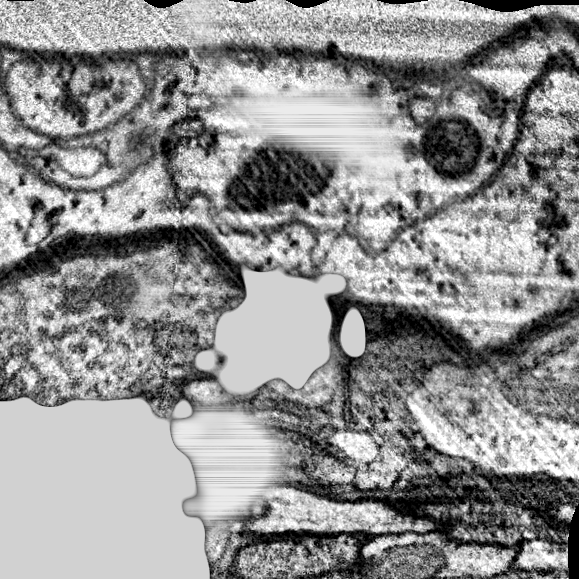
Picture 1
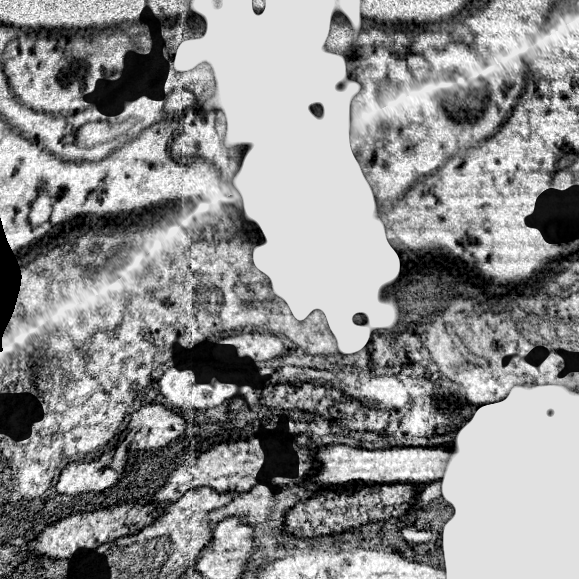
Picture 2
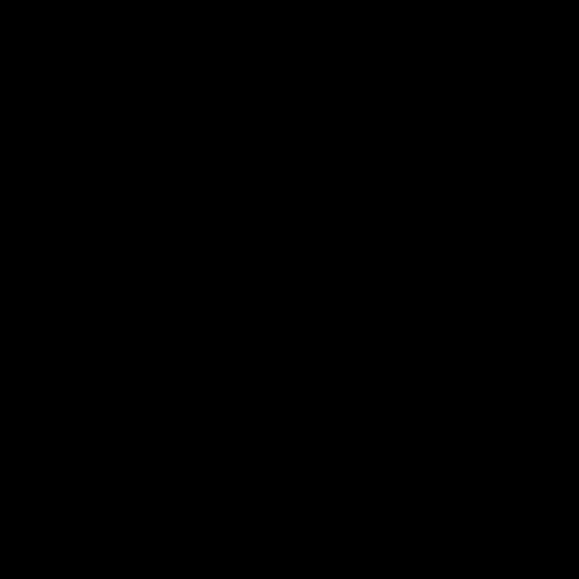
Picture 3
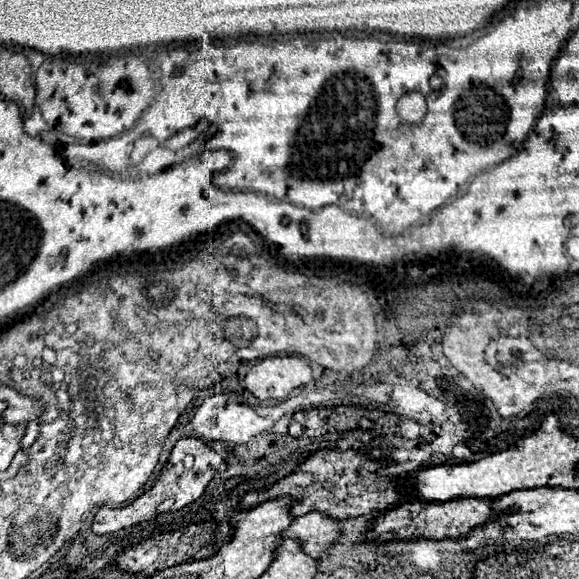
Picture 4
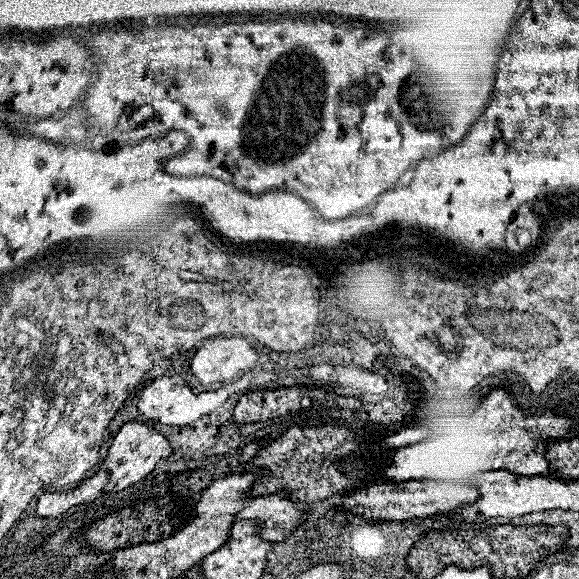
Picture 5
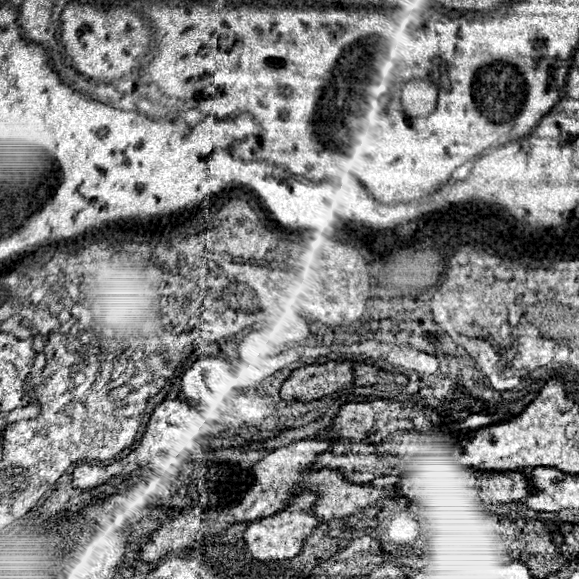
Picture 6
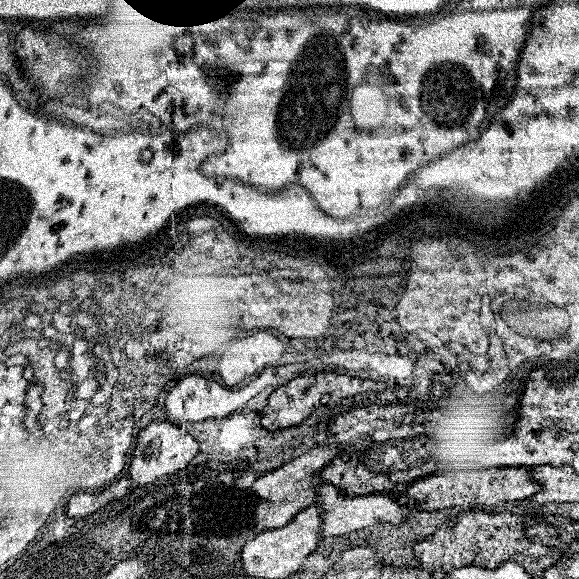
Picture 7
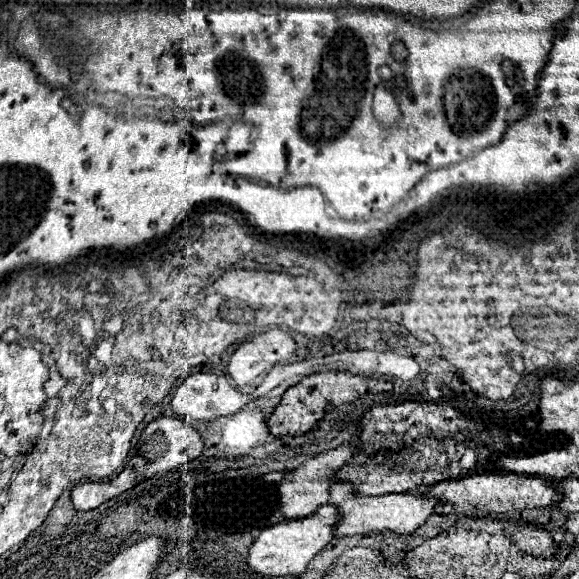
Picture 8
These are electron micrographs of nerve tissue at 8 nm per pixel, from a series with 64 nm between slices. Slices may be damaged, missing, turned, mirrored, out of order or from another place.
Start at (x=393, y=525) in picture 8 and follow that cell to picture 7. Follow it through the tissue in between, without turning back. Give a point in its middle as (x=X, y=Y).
(x=339, y=515)

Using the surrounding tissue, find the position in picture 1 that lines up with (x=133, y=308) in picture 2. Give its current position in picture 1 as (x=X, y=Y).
(x=113, y=342)

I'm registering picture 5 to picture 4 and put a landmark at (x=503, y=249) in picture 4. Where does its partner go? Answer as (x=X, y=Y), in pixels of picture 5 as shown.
(x=447, y=233)

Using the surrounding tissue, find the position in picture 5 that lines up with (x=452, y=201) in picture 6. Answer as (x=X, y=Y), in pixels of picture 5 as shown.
(x=392, y=214)

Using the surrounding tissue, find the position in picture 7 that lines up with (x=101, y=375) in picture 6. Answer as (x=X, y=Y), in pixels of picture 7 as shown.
(x=83, y=401)

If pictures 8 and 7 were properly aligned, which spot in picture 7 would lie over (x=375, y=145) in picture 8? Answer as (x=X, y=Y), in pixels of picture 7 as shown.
(x=359, y=143)

